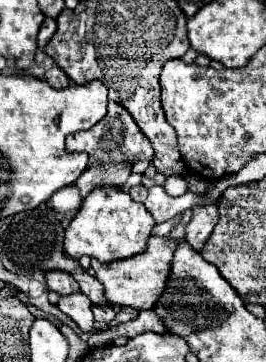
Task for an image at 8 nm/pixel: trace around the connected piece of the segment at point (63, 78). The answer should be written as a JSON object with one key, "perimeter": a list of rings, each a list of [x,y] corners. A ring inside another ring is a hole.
{"perimeter":[[[53,65],[47,73],[45,73],[45,81],[53,87],[53,89],[63,89],[71,85],[71,79],[65,75],[63,69],[59,69],[57,65]]]}

